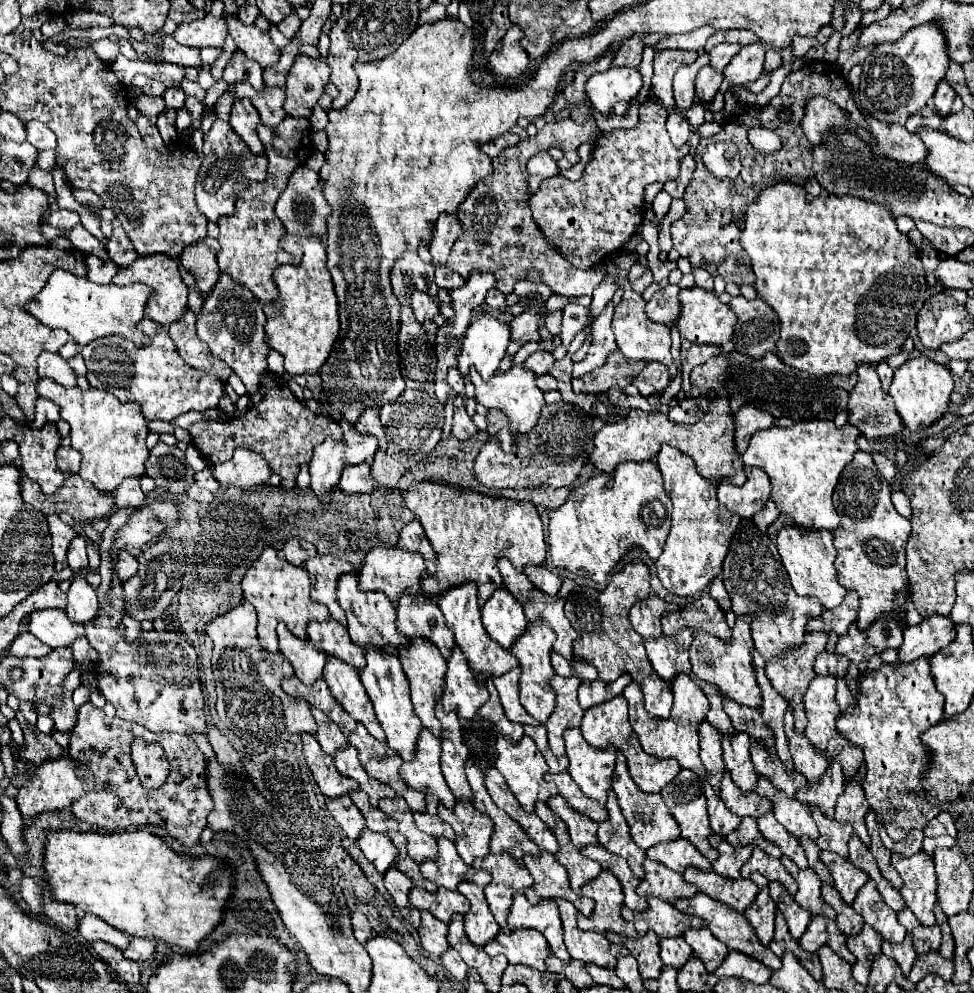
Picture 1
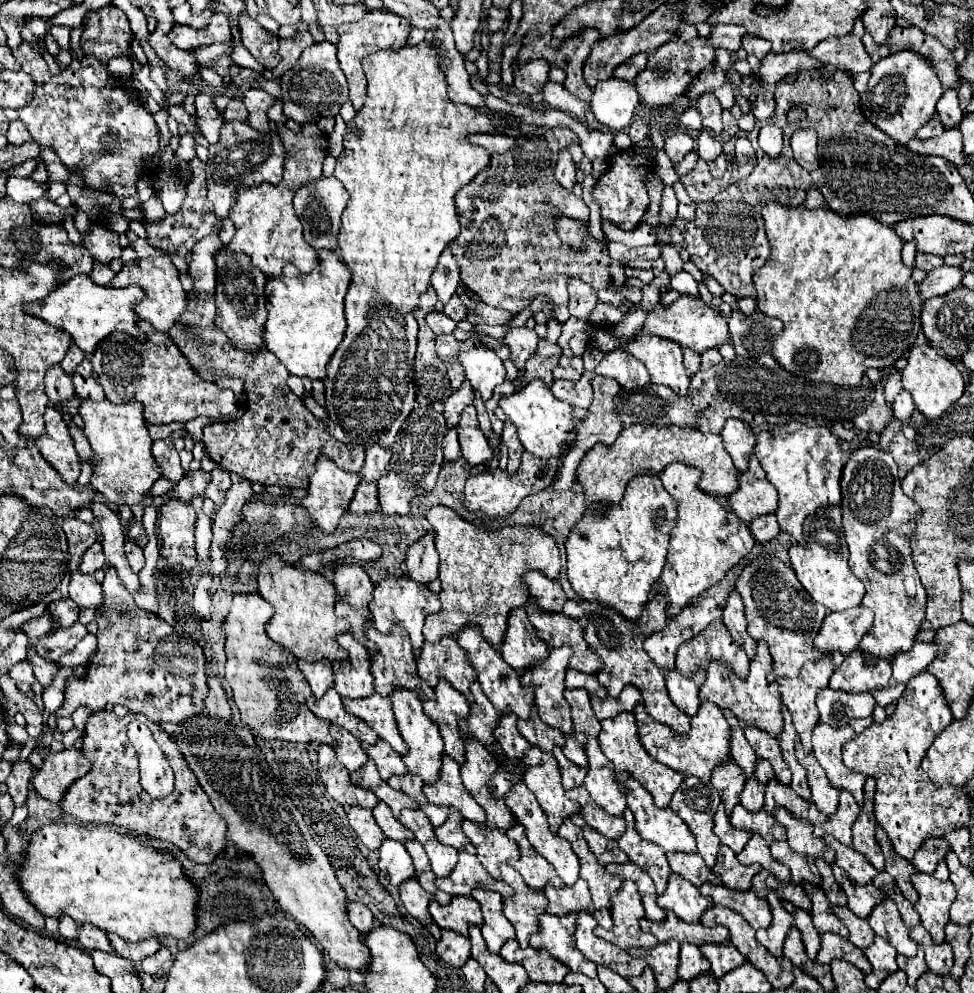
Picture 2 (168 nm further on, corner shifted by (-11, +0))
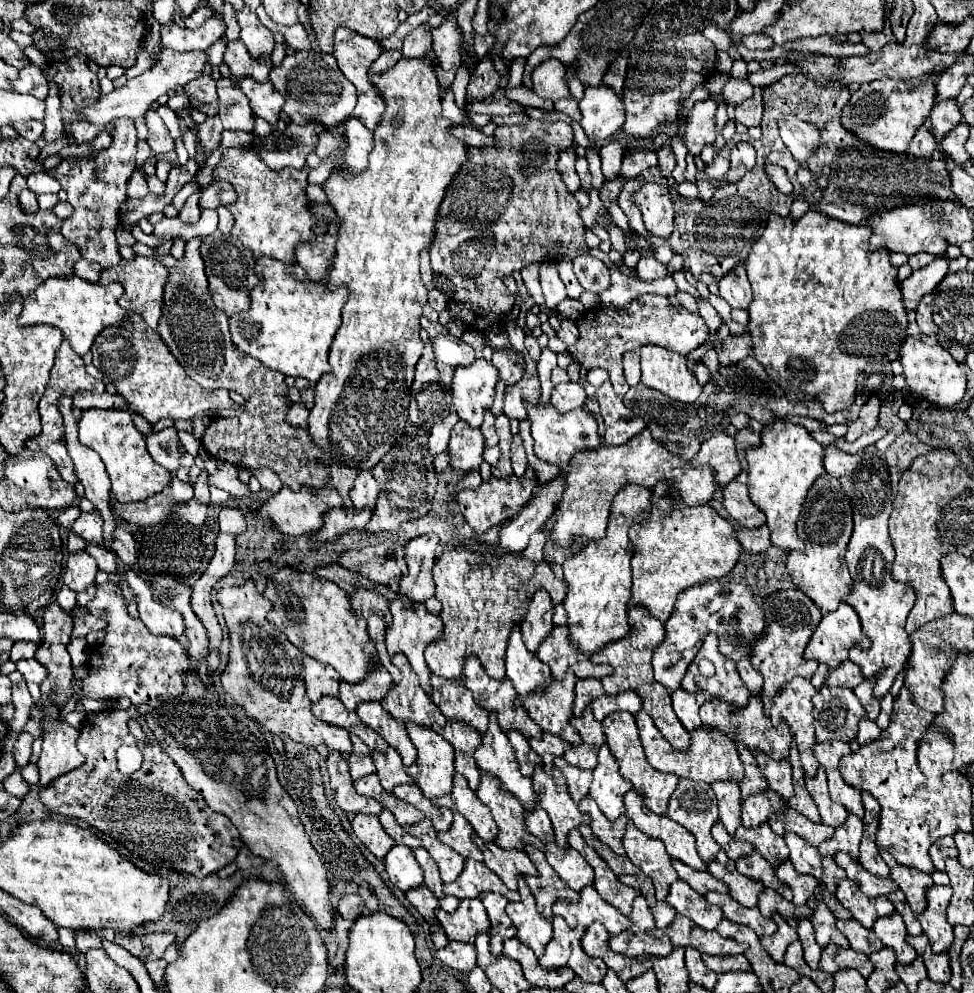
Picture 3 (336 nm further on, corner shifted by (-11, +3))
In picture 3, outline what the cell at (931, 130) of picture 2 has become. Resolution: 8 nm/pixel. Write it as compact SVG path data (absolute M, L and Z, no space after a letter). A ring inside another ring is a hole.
M923 125L921 129L917 129L915 137L911 139L911 145L909 145L907 153L911 153L913 157L923 157L923 159L927 159L927 157L933 155L935 147L937 147L937 145L935 145L935 139L933 139L933 133Z

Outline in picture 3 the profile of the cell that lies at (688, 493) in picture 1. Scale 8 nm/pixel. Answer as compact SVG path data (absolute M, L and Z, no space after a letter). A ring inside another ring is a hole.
M663 483L651 491L651 515L631 525L629 537L633 545L633 587L629 607L647 607L647 611L663 623L673 613L675 597L683 589L725 577L743 551L733 537L733 525L719 517L713 507L687 507L675 493L669 493Z

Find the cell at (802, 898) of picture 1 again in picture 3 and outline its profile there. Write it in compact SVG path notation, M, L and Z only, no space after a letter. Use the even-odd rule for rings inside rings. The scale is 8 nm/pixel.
M821 901L817 903L815 907L815 913L811 917L811 923L815 927L815 935L817 935L817 943L819 947L825 947L829 943L833 945L839 945L839 947L849 947L849 941L847 937L843 937L843 933L839 933L839 929L835 927L835 917L833 913L829 911L829 907Z

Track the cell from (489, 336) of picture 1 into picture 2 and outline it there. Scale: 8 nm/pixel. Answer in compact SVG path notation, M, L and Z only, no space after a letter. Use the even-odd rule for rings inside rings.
M477 346L463 350L459 354L459 362L465 368L469 384L481 394L483 400L489 400L493 388L505 380L505 366L503 360L497 356L495 348Z

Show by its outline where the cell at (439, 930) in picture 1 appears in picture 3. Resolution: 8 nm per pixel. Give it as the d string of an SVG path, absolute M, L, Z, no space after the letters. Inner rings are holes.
M449 941L445 949L437 951L437 957L449 965L455 971L469 973L477 965L477 953L475 947L469 943L459 943L459 941Z

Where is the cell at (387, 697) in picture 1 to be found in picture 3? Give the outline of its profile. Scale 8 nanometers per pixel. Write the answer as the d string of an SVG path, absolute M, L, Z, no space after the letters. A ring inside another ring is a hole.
M407 725L407 731L417 747L417 761L407 767L407 773L413 777L415 785L427 799L451 793L455 775L451 745L433 729L425 729L421 725Z

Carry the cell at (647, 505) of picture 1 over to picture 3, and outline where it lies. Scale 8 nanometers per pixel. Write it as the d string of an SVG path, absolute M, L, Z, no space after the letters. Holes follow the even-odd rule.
M625 485L611 505L607 537L587 543L579 553L563 563L563 579L567 583L567 597L563 607L567 611L569 641L585 655L597 653L601 647L623 639L629 633L627 601L631 595L631 541L629 527L633 521L645 519L651 509L651 491L639 485Z

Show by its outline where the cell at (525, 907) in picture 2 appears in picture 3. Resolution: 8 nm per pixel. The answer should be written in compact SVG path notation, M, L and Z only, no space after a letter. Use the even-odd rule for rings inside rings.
M519 877L519 895L521 895L519 903L507 905L507 915L517 927L517 939L525 943L529 949L533 949L537 957L541 957L545 951L545 945L553 937L551 923L539 917L535 909L535 897L531 895L523 877Z

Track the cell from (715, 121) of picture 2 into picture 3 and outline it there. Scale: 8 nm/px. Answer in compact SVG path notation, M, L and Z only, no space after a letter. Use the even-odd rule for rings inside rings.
M707 99L695 103L687 117L687 127L685 127L685 145L689 149L689 155L695 159L701 155L705 145L711 145L715 141L715 111L717 111L717 101Z

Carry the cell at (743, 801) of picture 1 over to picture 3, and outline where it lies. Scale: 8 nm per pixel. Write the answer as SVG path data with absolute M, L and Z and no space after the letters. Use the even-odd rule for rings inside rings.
M767 823L761 825L759 829L745 829L741 825L737 829L737 833L735 833L735 839L751 843L759 851L759 855L765 861L769 861L773 867L779 867L779 863L783 863L783 861L789 859L785 839L779 837L779 835L775 835Z

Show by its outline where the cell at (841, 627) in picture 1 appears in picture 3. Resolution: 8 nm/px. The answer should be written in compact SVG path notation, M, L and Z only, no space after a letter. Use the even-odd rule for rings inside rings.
M843 603L839 609L827 613L819 621L803 657L825 663L831 671L847 659L847 651L853 643L863 643L865 647L869 645L867 637L861 631L861 621L855 609Z

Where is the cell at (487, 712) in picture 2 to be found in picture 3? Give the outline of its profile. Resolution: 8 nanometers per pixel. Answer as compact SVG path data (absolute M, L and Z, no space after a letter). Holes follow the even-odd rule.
M495 713L489 715L489 729L483 735L481 747L475 751L475 761L481 771L487 771L497 777L503 785L503 791L511 793L523 807L539 805L539 797L535 795L533 783L531 779L521 775L515 751L507 735L499 729Z

